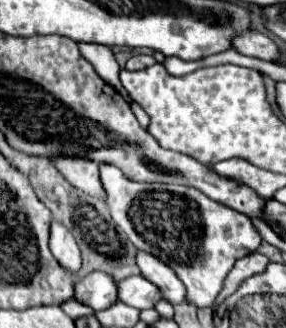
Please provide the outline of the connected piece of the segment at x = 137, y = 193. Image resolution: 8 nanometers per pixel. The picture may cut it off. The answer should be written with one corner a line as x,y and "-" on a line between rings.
99,165
99,169
101,169
101,183
107,191
107,205
115,223
125,231
129,241
139,251
155,255
175,271
175,275
183,281
187,289
187,301
197,309
213,305
217,293
223,287
223,279
227,277
235,261
253,253
261,243
261,237
247,215
237,213
231,207
219,205
217,201
209,199
195,187
167,185
167,183
135,183
127,179
123,171
119,171
115,165

